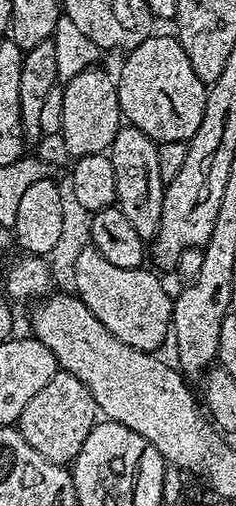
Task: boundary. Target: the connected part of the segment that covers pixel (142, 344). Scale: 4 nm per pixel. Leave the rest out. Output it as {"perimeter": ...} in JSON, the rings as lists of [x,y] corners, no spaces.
{"perimeter":[[[87,245],[76,260],[75,292],[112,337],[124,341],[124,345],[132,349],[154,353],[171,334],[174,300],[171,292],[166,292],[153,275],[155,272],[146,270],[142,267],[120,269],[100,257],[96,248]]]}

